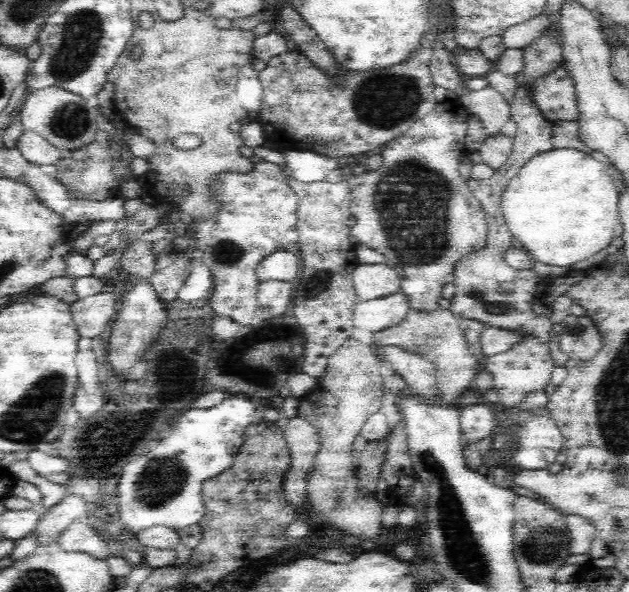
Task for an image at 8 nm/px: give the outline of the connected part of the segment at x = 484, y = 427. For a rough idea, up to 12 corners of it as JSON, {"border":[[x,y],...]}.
{"border":[[488,402],[462,408],[464,448],[498,430]]}

